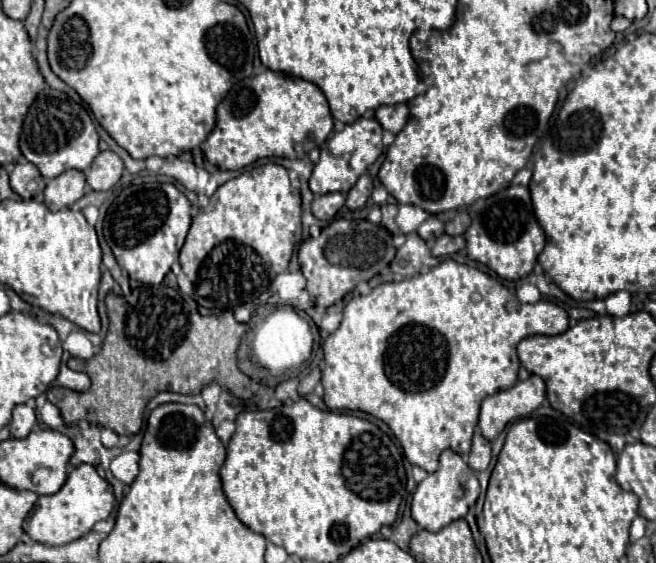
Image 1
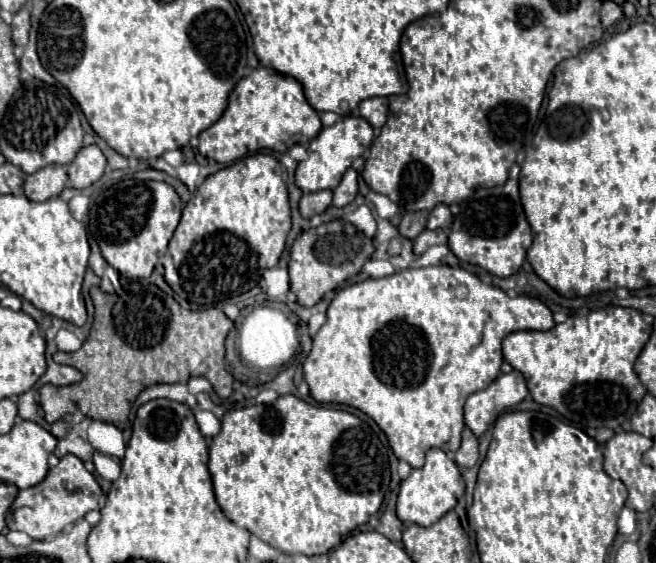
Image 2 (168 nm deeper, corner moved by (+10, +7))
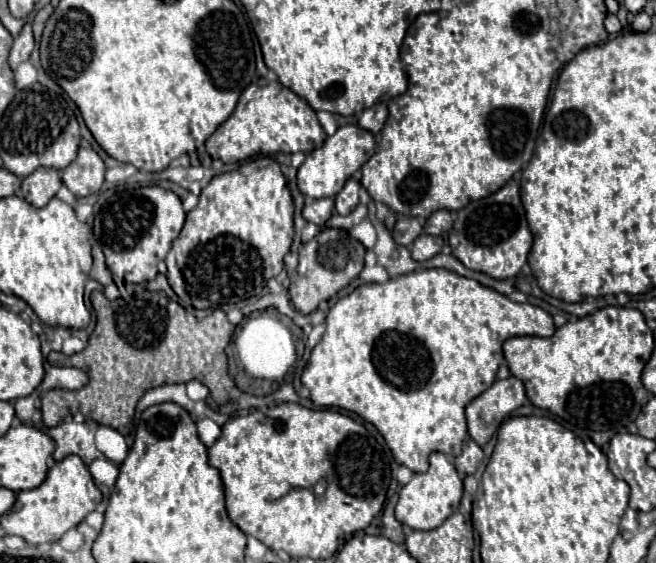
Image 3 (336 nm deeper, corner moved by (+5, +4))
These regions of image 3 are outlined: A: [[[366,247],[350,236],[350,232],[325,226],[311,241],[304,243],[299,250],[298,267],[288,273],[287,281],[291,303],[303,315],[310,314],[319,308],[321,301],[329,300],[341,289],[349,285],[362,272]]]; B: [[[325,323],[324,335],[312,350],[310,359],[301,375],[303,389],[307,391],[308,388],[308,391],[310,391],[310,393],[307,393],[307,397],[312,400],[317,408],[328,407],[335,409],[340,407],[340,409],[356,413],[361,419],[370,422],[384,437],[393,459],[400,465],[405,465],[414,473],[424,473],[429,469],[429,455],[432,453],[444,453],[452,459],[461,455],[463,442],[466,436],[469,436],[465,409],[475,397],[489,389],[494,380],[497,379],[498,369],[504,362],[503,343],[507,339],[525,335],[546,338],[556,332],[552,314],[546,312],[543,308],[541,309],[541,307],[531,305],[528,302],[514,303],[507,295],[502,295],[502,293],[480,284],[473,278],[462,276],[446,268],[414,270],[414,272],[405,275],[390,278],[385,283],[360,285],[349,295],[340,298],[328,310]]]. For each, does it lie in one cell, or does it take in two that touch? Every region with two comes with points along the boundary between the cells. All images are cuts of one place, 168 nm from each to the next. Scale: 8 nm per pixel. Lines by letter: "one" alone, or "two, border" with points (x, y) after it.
A: one
B: one

